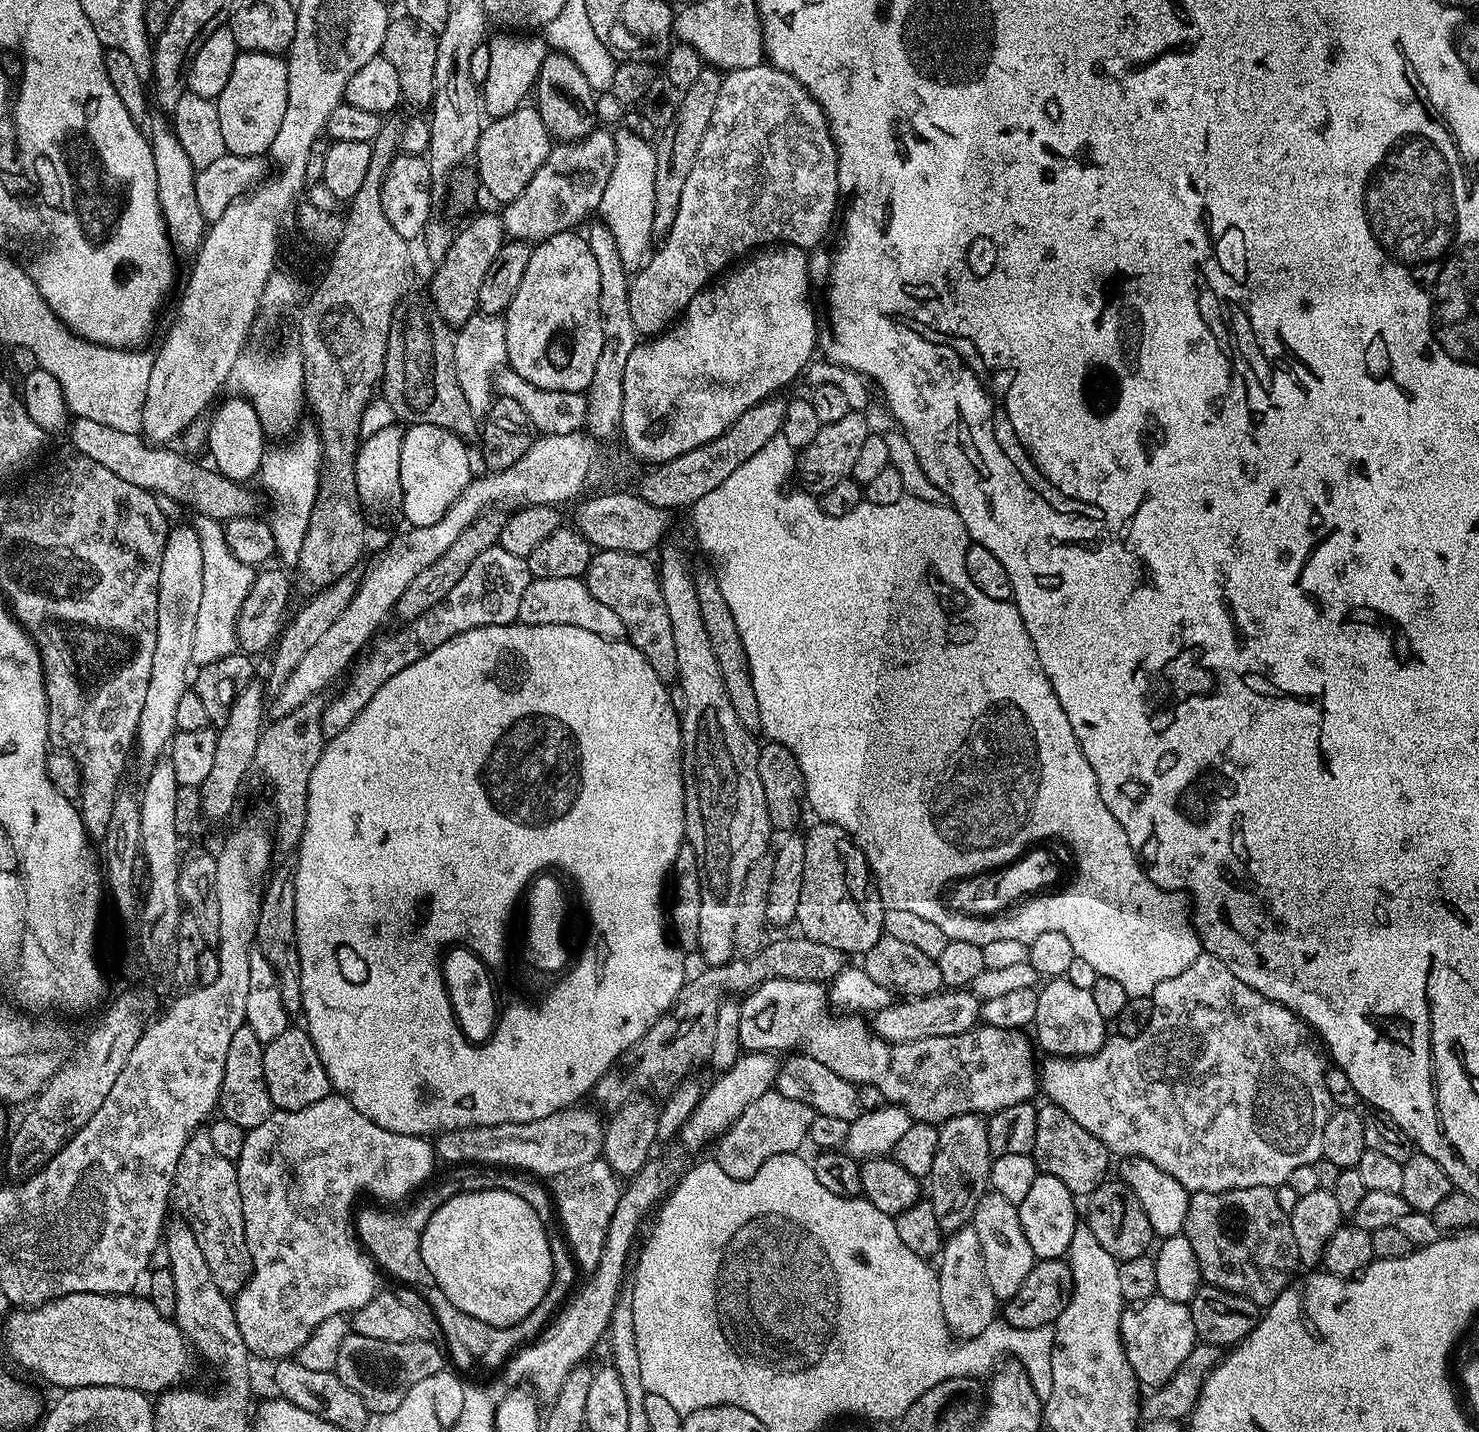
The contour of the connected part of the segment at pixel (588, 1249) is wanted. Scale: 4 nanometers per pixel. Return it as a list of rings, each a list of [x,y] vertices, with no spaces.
[[[597,1158],[586,1162],[586,1166],[578,1166],[578,1170],[566,1170],[566,1174],[555,1177],[550,1191],[560,1225],[564,1228],[564,1237],[572,1247],[573,1261],[581,1273],[590,1274],[602,1259],[606,1232],[610,1230],[610,1220],[614,1218],[614,1208],[618,1206],[622,1191],[621,1181],[604,1159]]]

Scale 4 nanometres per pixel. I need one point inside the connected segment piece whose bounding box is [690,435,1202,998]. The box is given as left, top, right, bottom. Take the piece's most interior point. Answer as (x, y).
(925, 726)

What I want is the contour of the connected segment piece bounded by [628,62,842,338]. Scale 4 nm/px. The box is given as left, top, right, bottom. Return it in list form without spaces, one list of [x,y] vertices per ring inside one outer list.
[[[768,62],[727,73],[718,102],[714,102],[714,115],[710,118],[710,126],[706,126],[698,158],[686,177],[674,226],[670,226],[667,236],[663,237],[661,244],[664,245],[647,257],[644,267],[631,277],[628,285],[634,330],[644,338],[660,335],[683,313],[694,294],[708,287],[725,269],[753,250],[779,244],[796,244],[812,250],[823,245],[820,243],[832,219],[835,216],[837,219],[836,203],[840,196],[842,200],[836,141],[832,139],[828,119],[816,99],[793,76]]]

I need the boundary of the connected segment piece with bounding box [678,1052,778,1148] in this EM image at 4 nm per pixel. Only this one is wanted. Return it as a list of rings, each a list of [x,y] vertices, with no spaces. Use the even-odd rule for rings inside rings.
[[[744,1052],[732,1068],[723,1069],[719,1075],[721,1077],[709,1089],[705,1089],[699,1105],[682,1125],[678,1134],[679,1141],[682,1140],[690,1148],[700,1148],[710,1139],[723,1135],[740,1117],[742,1110],[750,1106],[750,1102],[758,1102],[758,1098],[762,1098],[762,1094],[766,1094],[775,1085],[778,1071],[776,1060],[777,1057],[770,1052]]]

